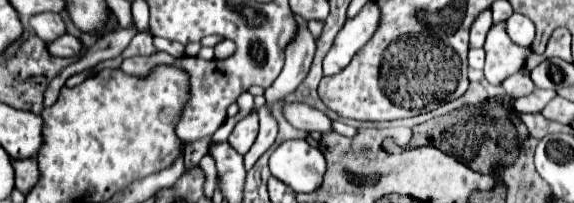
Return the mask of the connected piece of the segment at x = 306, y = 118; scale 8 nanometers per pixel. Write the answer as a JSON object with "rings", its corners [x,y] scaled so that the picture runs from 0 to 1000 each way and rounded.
{"rings":[[[528,507],[497,517],[497,576],[510,626],[517,626],[524,645],[535,645],[535,655],[542,655],[542,645],[577,655],[580,645],[580,626],[577,626],[580,606],[566,557],[559,557],[545,527],[535,527]]]}

